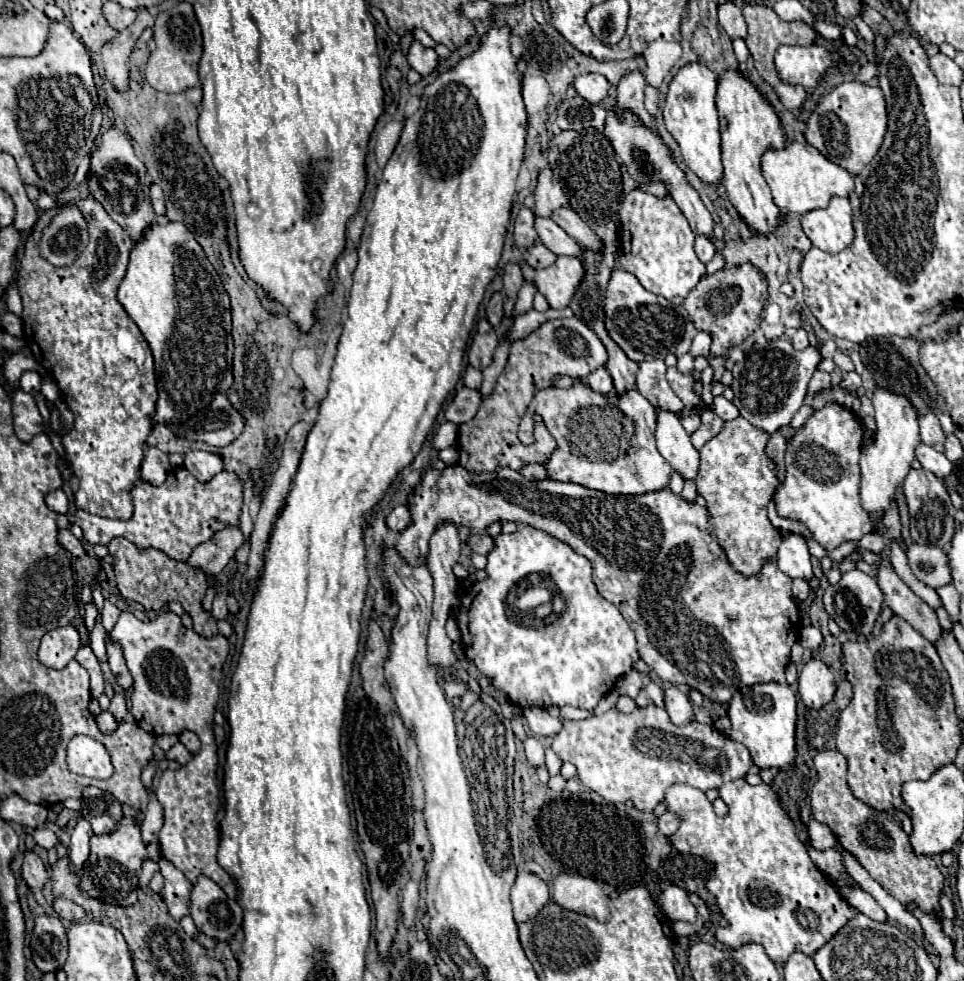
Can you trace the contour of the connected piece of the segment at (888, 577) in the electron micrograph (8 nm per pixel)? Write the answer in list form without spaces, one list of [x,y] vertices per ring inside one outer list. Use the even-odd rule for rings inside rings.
[[[880,565],[878,567],[878,585],[884,593],[884,599],[888,607],[894,611],[894,615],[908,621],[916,631],[924,635],[930,643],[936,643],[940,639],[940,623],[936,617],[936,611],[930,609],[894,571],[892,565]]]

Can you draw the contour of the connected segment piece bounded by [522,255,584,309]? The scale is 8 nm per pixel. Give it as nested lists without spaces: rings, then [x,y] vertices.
[[[558,255],[556,263],[552,263],[550,267],[536,271],[528,265],[522,265],[522,273],[526,281],[534,283],[538,293],[546,297],[552,309],[564,309],[568,307],[572,295],[576,293],[582,281],[584,269],[578,257]]]

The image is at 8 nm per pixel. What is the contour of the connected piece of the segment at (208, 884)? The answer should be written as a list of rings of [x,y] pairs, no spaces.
[[[200,875],[190,893],[190,915],[200,931],[228,941],[242,925],[242,909],[206,875]]]

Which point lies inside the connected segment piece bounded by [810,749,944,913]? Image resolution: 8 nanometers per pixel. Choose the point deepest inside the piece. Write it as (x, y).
(873, 837)

